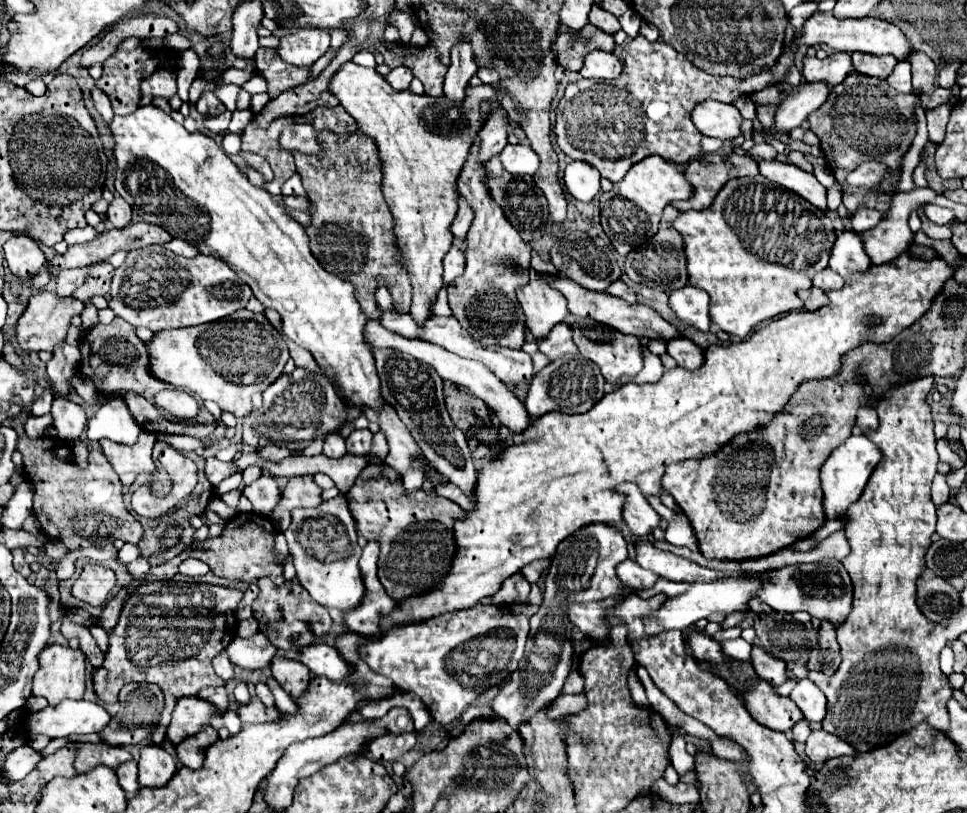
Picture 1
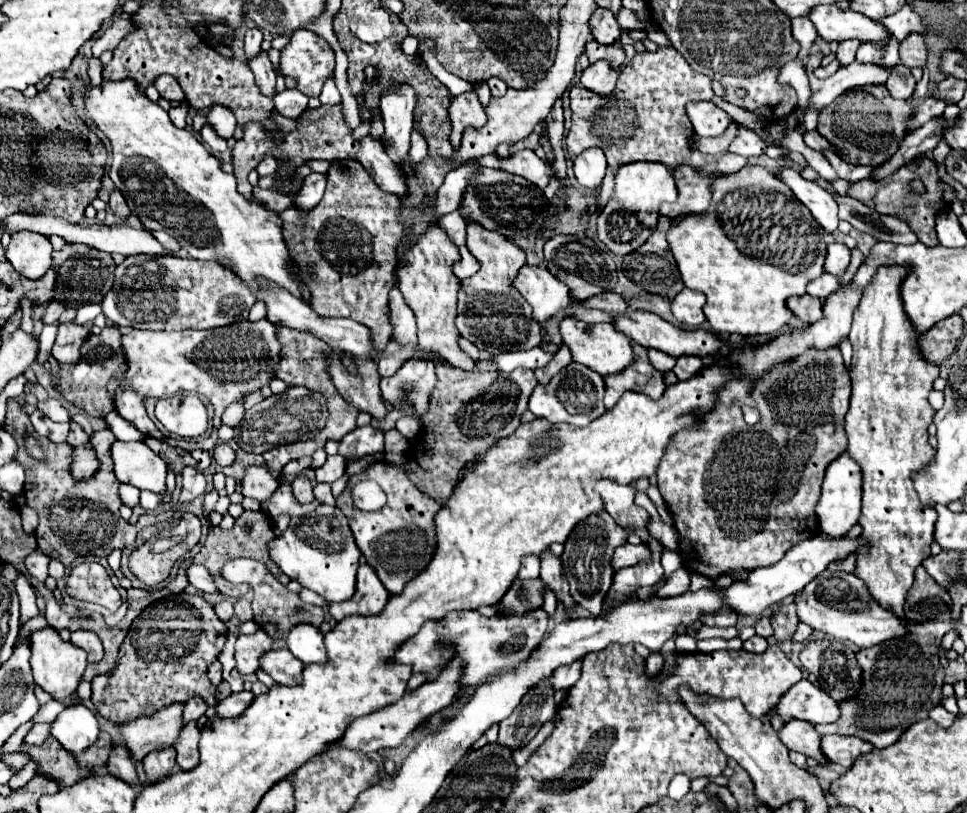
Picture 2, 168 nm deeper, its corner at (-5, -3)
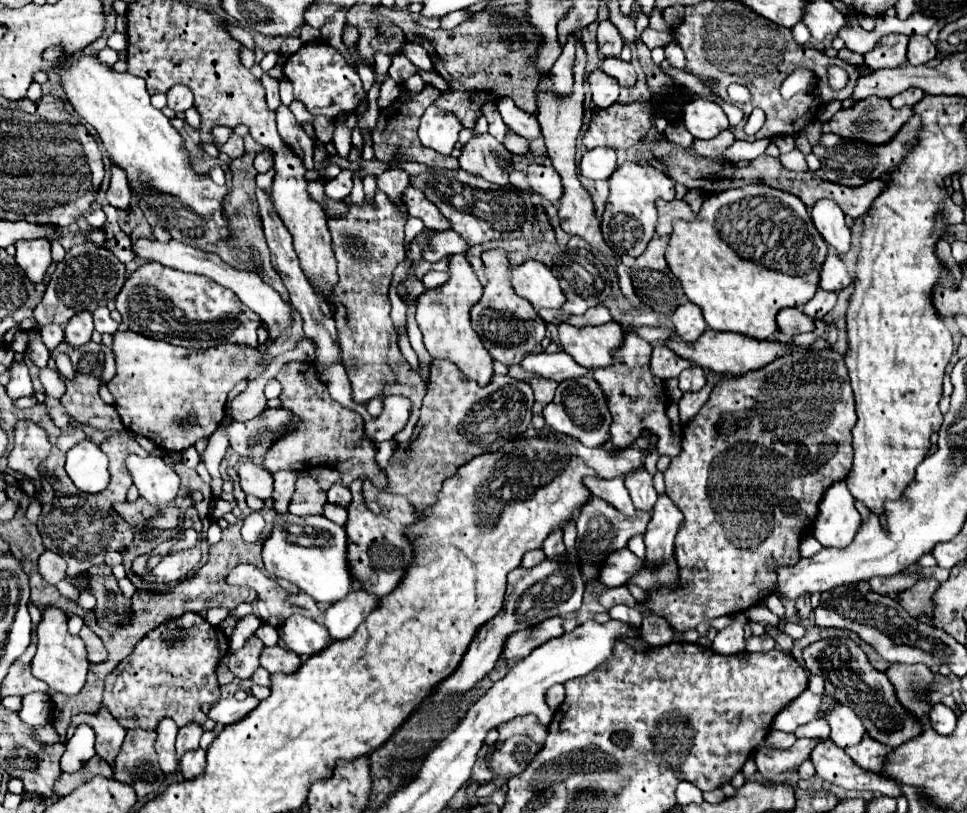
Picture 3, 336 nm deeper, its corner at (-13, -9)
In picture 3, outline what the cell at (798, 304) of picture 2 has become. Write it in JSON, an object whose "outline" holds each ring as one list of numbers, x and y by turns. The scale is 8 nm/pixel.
{"outline":[[784,308,782,312,778,312,776,324,778,332,784,334,786,338,814,330,814,320,806,318,806,314,802,314,798,308]]}

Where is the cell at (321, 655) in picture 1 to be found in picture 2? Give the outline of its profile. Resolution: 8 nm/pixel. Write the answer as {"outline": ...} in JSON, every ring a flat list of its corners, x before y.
{"outline":[[310,624,296,626,290,632,286,644,288,644,288,650,296,658,300,658,304,664,320,664,320,666,324,666,328,662,324,638,318,632,318,628,310,626]]}

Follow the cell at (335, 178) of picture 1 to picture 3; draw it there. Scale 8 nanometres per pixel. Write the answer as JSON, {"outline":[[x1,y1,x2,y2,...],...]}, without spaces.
{"outline":[[376,192,376,208,350,206,344,218,328,220,332,232,332,246,338,260,340,282,334,288,328,302,342,316,334,316,338,326,338,344,342,360,352,384,352,400,358,404,368,404,378,396,400,394,412,400,412,430,420,416,422,398,426,394,426,382,412,370,398,348,398,336,390,318,390,284,392,270,400,260,406,258,404,252,404,224,408,214,400,214,398,208,386,198,384,192]]}

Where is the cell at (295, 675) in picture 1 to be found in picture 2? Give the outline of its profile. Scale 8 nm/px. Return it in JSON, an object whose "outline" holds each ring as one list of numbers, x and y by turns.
{"outline":[[278,648,278,650,266,652,260,658,260,666,278,684,296,686,296,684,302,682,304,664,298,662,298,658,294,658,294,654,290,654,290,650,286,650,286,648]]}

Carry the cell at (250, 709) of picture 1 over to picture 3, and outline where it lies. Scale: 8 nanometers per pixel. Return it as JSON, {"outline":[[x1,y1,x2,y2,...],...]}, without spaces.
{"outline":[[252,694,244,700,244,702,240,702,240,700,236,700,236,698,224,698,224,700,220,700,220,702,216,702,212,708,210,708,210,712,208,712,208,718,212,718,214,722,220,722,220,724,224,724,224,726,228,726,228,724,234,724,236,720,242,720,244,716,248,716,256,706,258,706,258,698,254,698]]}

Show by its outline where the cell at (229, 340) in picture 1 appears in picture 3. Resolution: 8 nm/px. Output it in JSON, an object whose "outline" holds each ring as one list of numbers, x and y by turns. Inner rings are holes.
{"outline":[[118,330,112,338,116,376,106,386,114,396,114,406,122,424,132,432,150,438,156,446,168,452,182,452,194,446,198,438,210,436,224,418,228,392,248,372,254,372,258,361,262,362,256,348,238,344,218,344,208,350,194,352,162,340,146,338,132,330],[202,372,206,376,210,374,208,382]]}

